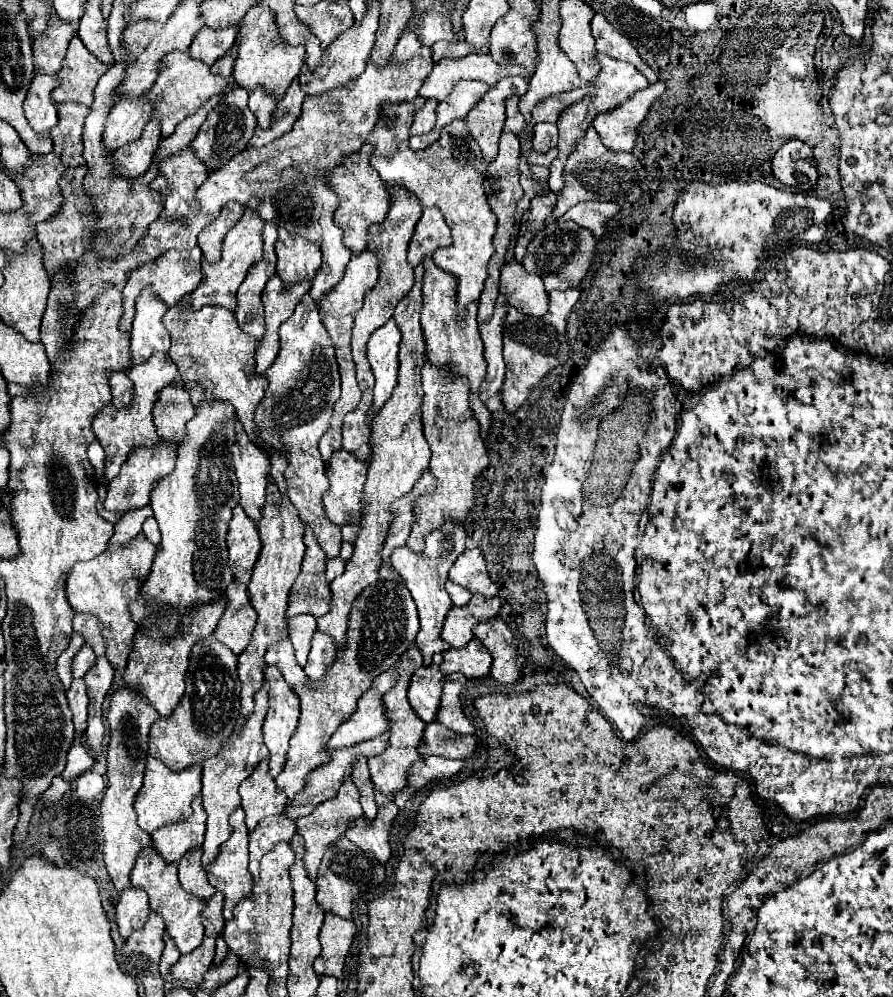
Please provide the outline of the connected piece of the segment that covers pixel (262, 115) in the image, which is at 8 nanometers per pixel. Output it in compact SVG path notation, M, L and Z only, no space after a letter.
M257 89L257 91L249 93L249 109L253 113L257 113L257 123L263 129L269 127L269 119L271 119L271 113L273 113L273 109L275 109L277 103L279 103L279 99L273 99L263 89Z

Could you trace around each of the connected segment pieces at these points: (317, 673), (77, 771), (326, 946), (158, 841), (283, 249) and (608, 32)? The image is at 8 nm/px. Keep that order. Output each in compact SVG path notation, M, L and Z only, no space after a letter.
M315 631L313 633L313 645L311 645L311 653L309 653L309 661L305 665L305 673L311 679L321 679L327 671L327 665L331 665L333 659L333 641L323 633L323 631Z
M79 737L73 747L69 749L69 755L67 755L67 765L61 773L61 777L65 781L73 781L75 777L79 777L83 771L87 771L91 765L93 765L93 757L89 753L89 747L85 745L85 737Z
M329 911L325 913L325 923L319 933L323 951L313 963L317 975L333 975L337 979L343 977L343 965L345 965L349 947L353 943L353 935L355 935L353 921L337 917Z
M201 797L193 799L193 815L185 819L185 823L167 823L153 831L153 847L161 853L167 863L179 861L191 847L203 845L205 835L205 809L201 805Z
M279 229L275 243L277 253L277 275L285 287L293 283L309 281L317 275L321 267L321 251L315 243L309 243L303 237L291 237L285 229Z
M595 13L595 17L591 19L591 35L595 39L595 49L599 53L605 53L617 61L633 63L637 71L641 71L647 77L649 83L655 83L659 79L655 71L639 57L639 53L633 49L629 39L623 37L601 13Z

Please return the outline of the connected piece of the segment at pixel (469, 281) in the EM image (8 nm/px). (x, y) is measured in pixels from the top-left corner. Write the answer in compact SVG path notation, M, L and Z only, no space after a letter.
M418 96L414 101L389 103L385 111L381 111L381 119L369 133L365 143L373 145L373 155L369 163L379 171L383 181L405 181L405 185L419 197L419 203L429 207L439 207L449 229L451 229L451 245L441 247L433 253L433 261L437 267L453 273L459 281L457 295L459 295L459 309L461 313L471 301L477 301L483 283L487 279L487 263L493 255L493 233L495 233L495 215L485 199L483 179L489 163L481 159L481 149L477 147L475 139L469 135L465 119L453 121L443 127L441 137L429 145L425 151L413 151L409 147L409 117L415 115L425 99Z

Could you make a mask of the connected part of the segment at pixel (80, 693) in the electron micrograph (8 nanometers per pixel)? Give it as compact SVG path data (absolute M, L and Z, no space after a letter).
M73 679L73 685L67 691L67 701L69 701L69 709L73 713L75 737L83 735L85 727L87 727L87 703L89 703L83 679Z

